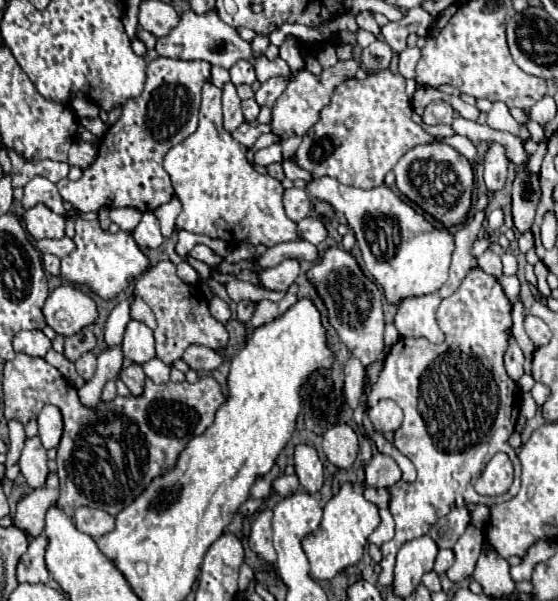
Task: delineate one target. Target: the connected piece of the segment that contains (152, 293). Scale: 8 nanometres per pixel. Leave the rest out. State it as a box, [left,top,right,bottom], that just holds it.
[133,261,229,367]

